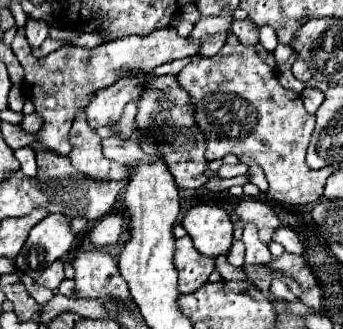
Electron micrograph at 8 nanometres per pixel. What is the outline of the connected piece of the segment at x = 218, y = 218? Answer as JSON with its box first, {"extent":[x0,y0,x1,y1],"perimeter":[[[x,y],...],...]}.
{"extent":[182,205,232,259],"perimeter":[[[216,205],[192,207],[182,219],[184,229],[194,241],[198,253],[212,259],[228,255],[232,247],[232,221],[230,215]]]}

